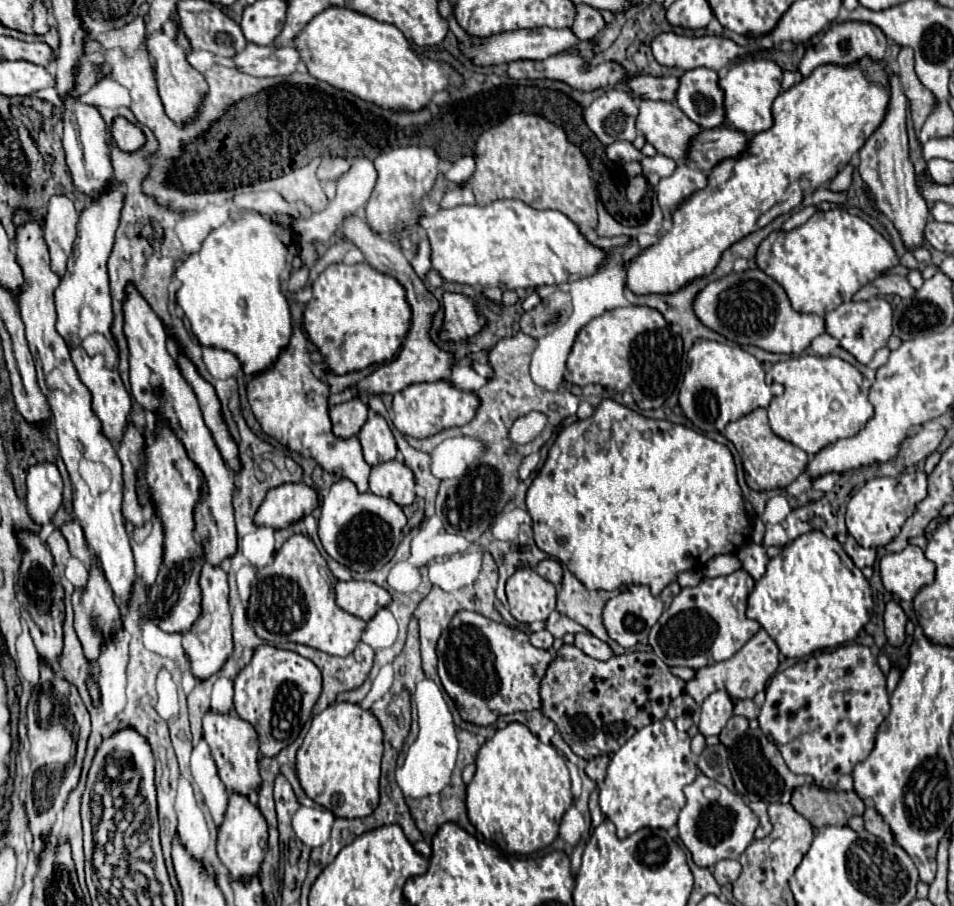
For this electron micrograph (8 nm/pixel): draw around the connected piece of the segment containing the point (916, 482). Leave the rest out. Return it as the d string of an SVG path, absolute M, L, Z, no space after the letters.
M906 471L898 477L876 477L868 481L850 501L846 509L846 527L848 533L862 547L884 547L892 541L906 519L914 515L916 503L926 499L928 495L928 475L926 471Z

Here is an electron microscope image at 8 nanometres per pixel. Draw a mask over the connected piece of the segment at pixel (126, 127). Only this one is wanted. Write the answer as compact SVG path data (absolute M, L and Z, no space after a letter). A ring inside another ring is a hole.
M118 117L114 121L112 137L118 143L118 147L124 149L124 151L136 151L138 147L144 145L144 133L138 127L134 127L132 123L128 123L126 119L122 119L122 117Z

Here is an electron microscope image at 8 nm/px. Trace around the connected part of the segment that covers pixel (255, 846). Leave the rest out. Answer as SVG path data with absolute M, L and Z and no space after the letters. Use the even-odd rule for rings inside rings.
M232 791L224 821L218 827L216 843L218 843L218 857L228 867L234 879L246 879L246 877L258 875L260 863L268 847L268 827L266 827L266 819L262 811L256 805L252 805L248 797Z

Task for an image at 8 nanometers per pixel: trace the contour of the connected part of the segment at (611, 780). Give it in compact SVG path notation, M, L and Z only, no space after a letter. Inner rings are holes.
M666 717L662 721L656 721L632 735L612 757L608 765L608 775L604 779L604 785L600 789L600 809L602 813L616 825L618 829L618 839L626 839L638 829L650 827L650 829L668 829L676 825L678 813L686 805L686 797L682 793L684 785L692 783L698 775L696 759L690 751L690 737L674 727L674 723ZM660 803L670 803L668 809L662 811Z

